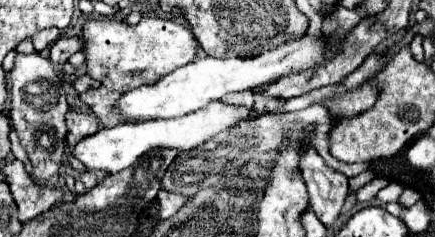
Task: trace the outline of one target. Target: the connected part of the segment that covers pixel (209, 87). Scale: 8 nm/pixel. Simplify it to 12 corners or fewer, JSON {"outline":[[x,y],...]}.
{"outline":[[307,32],[255,58],[201,56],[115,108],[135,120],[201,110],[319,68],[347,34]]}

